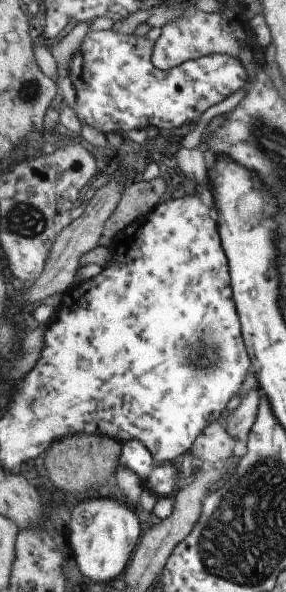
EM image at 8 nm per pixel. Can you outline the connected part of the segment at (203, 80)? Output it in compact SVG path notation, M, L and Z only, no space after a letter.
M98 29L88 31L78 45L78 51L72 53L69 77L74 87L74 107L72 111L82 125L88 125L100 133L117 133L124 137L130 129L168 129L182 127L188 122L198 119L210 105L214 105L240 89L245 83L246 75L242 63L230 55L212 54L200 56L196 59L186 60L180 65L158 71L150 63L150 53L154 42L145 35L134 33L114 33L111 30Z

